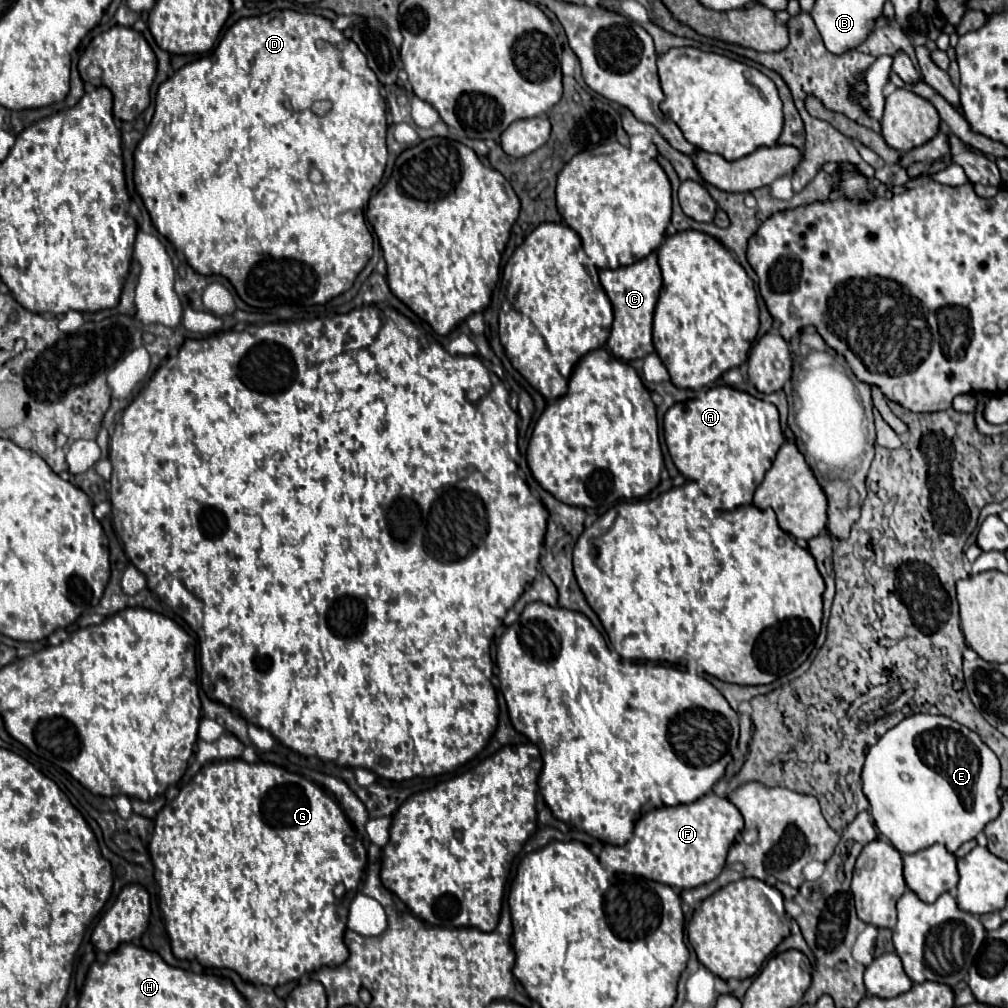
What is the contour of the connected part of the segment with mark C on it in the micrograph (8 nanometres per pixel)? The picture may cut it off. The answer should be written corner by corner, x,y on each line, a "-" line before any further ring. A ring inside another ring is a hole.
649,253
641,261
619,267
619,269
601,269
599,271
601,285
607,293
607,297
613,303
615,321
611,327
611,335
607,345
611,347
613,355
623,361
643,359
645,355
653,353
653,341
651,341
651,329
653,329
653,311
657,305
659,289
661,289
661,269
657,265
657,253

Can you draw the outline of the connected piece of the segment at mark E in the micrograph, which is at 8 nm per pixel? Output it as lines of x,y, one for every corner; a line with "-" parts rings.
919,713
889,729
869,749
861,771
861,787
871,805
875,827
899,853
917,853
933,843
943,843
949,853
955,853
961,843
975,839
999,815
999,777
999,759
979,735
943,715

